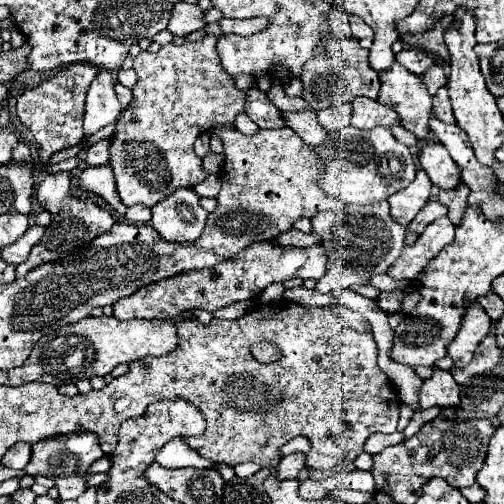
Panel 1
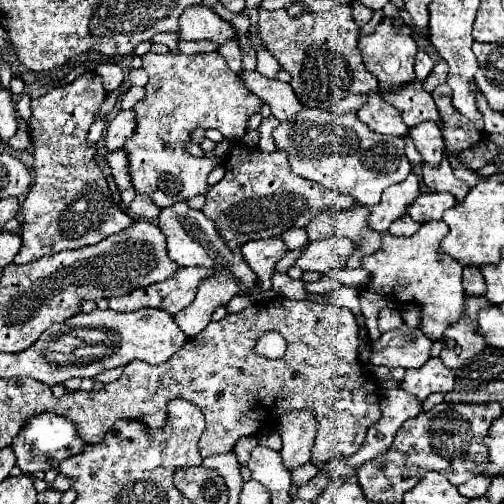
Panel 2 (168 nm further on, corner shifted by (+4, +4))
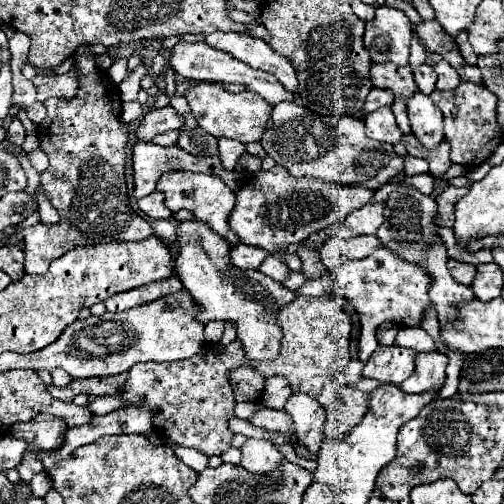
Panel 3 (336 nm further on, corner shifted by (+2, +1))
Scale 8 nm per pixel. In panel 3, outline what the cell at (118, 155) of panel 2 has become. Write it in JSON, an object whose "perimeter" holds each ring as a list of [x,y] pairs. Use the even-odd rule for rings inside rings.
{"perimeter":[[[136,142],[134,146],[134,180],[136,180],[136,188],[134,188],[134,196],[136,198],[144,198],[150,192],[154,192],[158,178],[170,170],[190,170],[190,172],[206,172],[206,174],[214,174],[218,176],[232,192],[238,192],[242,186],[242,176],[238,172],[228,172],[222,168],[222,162],[218,156],[192,156],[186,150],[178,148],[178,146],[158,146],[152,142]]]}

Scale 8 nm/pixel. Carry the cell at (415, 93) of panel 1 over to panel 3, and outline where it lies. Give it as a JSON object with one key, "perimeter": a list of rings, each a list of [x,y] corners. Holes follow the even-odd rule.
{"perimeter":[[[382,4],[376,8],[376,18],[366,22],[364,44],[374,62],[394,62],[406,66],[410,40],[412,24],[398,8]]]}

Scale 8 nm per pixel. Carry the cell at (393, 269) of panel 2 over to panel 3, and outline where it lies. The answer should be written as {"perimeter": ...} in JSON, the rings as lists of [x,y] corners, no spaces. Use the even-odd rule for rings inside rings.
{"perimeter":[[[384,246],[362,260],[344,262],[334,272],[334,284],[330,286],[330,292],[334,296],[346,298],[360,318],[360,360],[362,362],[366,362],[378,346],[376,328],[380,324],[394,322],[400,326],[420,326],[424,308],[430,304],[428,286],[430,286],[430,276],[420,266],[400,260]]]}

